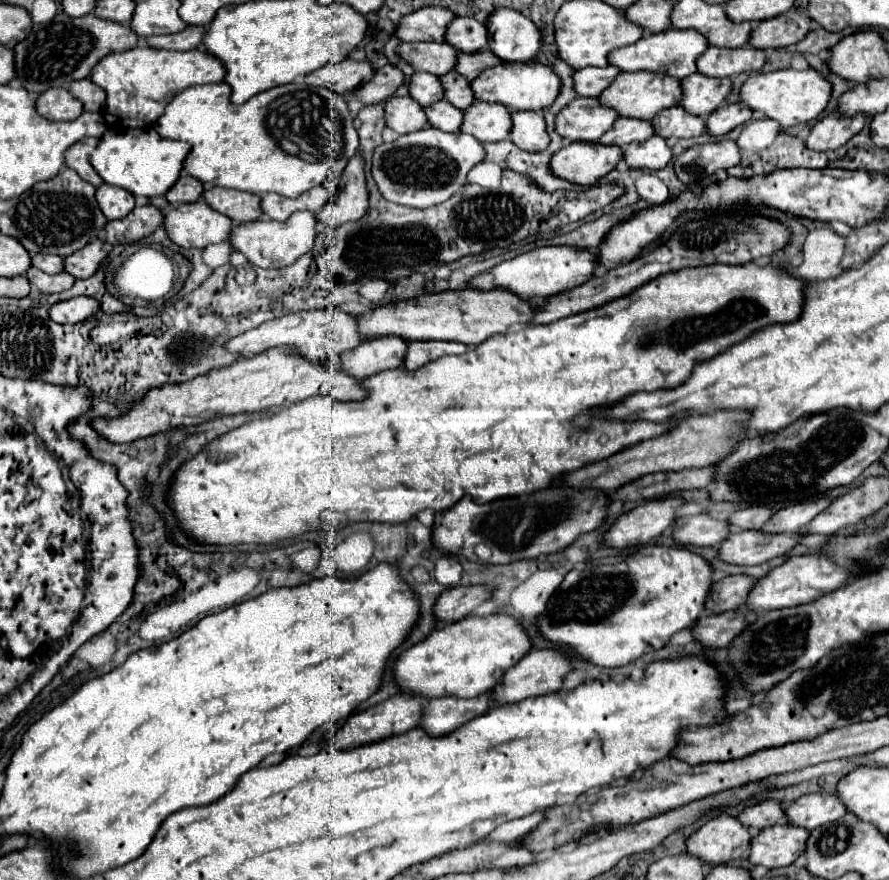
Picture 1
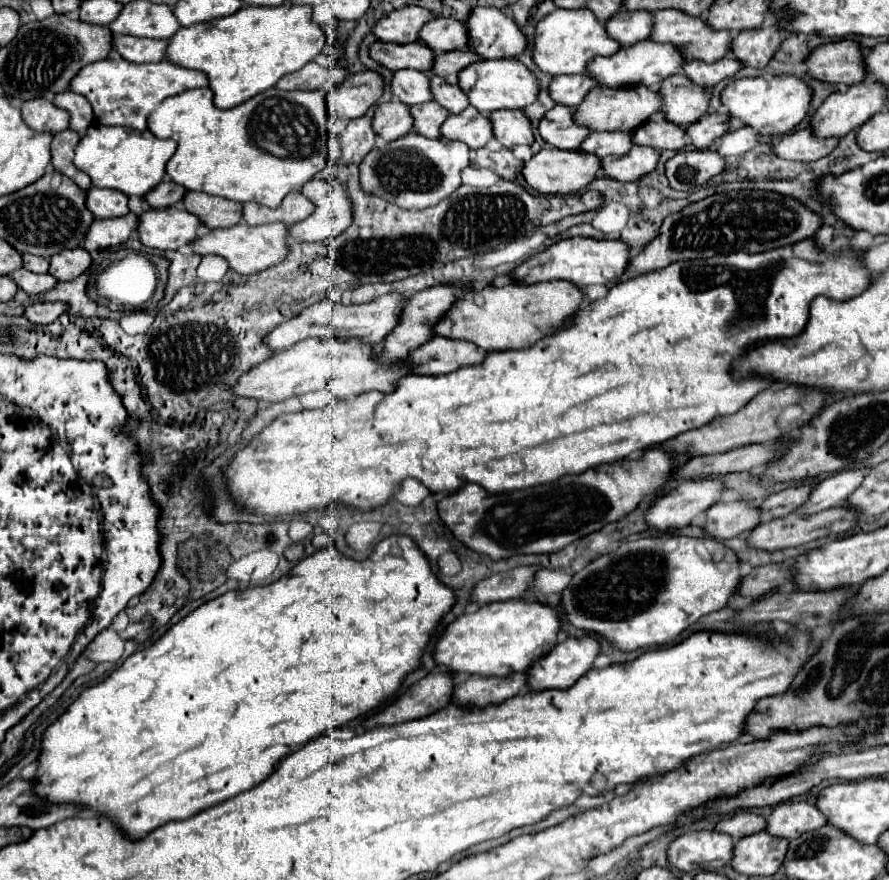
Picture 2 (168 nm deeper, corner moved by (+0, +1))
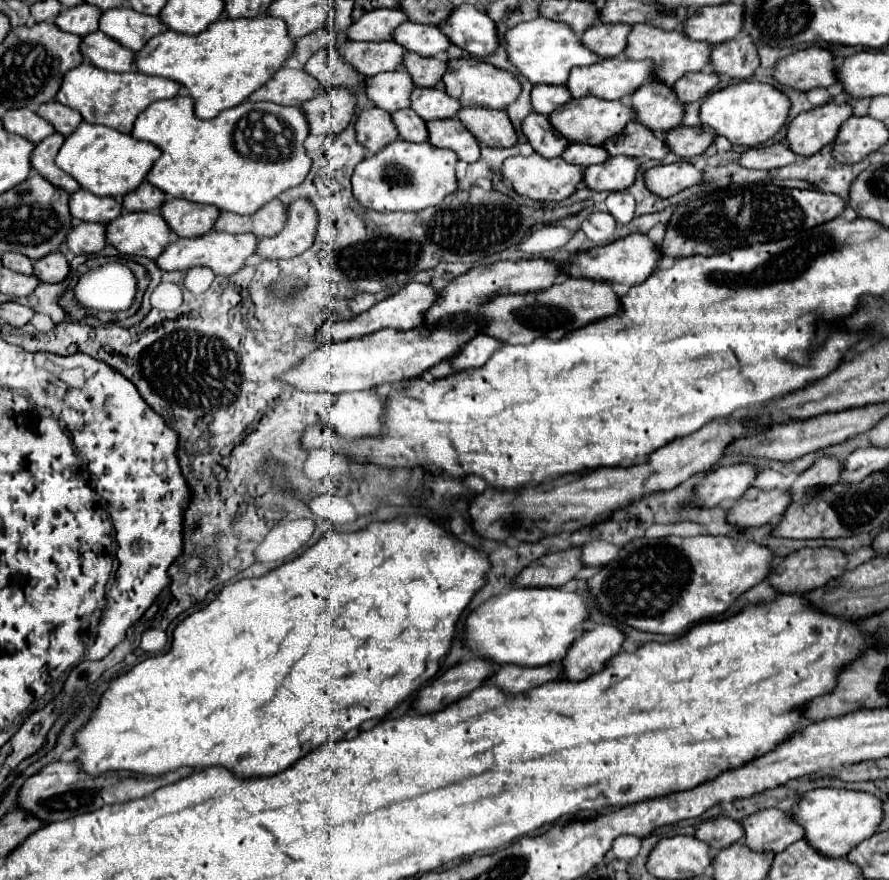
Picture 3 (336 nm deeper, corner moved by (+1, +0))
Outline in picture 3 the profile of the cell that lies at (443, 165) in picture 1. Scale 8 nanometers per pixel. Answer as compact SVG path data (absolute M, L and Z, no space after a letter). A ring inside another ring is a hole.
M397 139L355 167L351 177L353 195L363 207L375 211L421 211L441 203L449 193L457 191L457 161L453 151L433 147L429 141L405 143L403 139Z

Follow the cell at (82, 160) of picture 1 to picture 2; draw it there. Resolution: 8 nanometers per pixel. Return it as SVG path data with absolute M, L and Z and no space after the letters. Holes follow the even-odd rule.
M64 130L54 134L52 138L52 166L54 170L62 172L64 176L68 176L78 188L88 190L90 188L90 178L86 178L86 174L78 172L78 168L72 164L74 158L74 146L78 144L80 134L76 134L74 130Z

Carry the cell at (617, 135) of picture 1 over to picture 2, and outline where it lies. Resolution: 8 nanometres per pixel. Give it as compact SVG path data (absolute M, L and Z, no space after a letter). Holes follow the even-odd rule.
M590 132L586 140L580 144L580 152L594 154L598 158L606 156L622 156L630 150L630 134L618 132Z

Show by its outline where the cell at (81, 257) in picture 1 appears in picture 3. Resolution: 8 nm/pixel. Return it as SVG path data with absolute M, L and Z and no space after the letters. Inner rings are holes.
M61 251L49 253L43 259L37 259L33 267L35 267L35 277L39 277L45 283L61 283L71 271L71 265Z

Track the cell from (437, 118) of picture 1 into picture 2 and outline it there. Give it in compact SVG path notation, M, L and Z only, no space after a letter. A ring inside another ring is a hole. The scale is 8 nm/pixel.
M424 102L410 108L410 114L414 118L414 132L426 138L438 138L440 126L446 120L446 112L436 102Z

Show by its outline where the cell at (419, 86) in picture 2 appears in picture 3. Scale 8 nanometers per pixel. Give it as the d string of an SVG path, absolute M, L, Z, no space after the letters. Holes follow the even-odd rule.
M405 69L379 73L367 79L367 95L377 107L393 113L409 107L409 95L415 89L411 81Z

